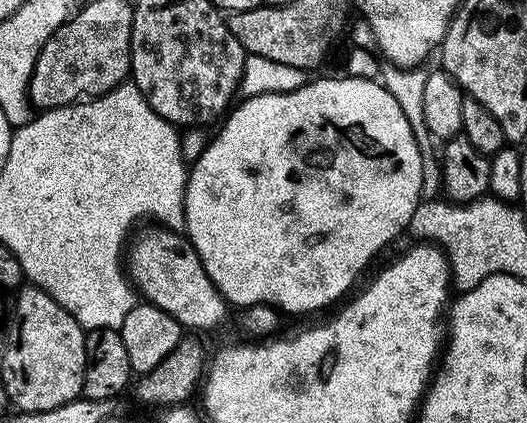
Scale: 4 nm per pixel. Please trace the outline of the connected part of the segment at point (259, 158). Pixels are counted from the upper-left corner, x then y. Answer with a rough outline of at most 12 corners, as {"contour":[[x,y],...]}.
{"contour":[[359,76],[244,98],[191,163],[225,302],[335,307],[421,200]]}

